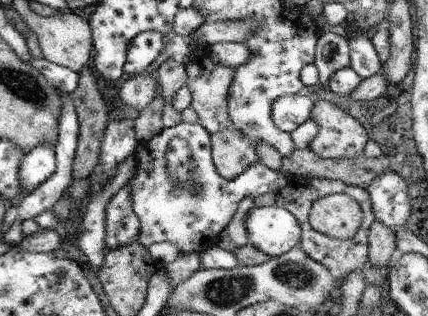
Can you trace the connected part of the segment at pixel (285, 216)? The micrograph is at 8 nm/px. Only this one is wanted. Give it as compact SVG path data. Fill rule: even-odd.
M281 206L253 207L244 224L248 243L268 256L279 257L291 251L301 239L299 221Z

